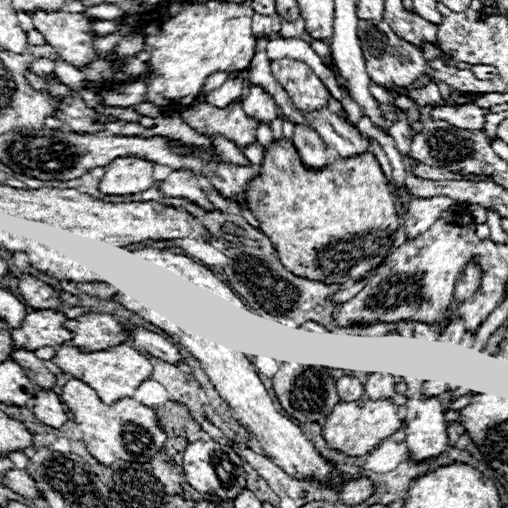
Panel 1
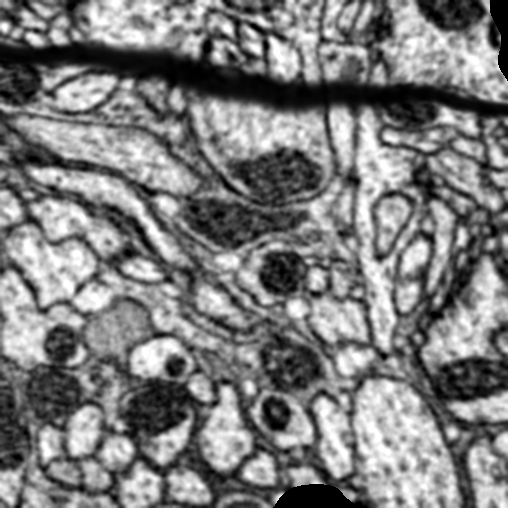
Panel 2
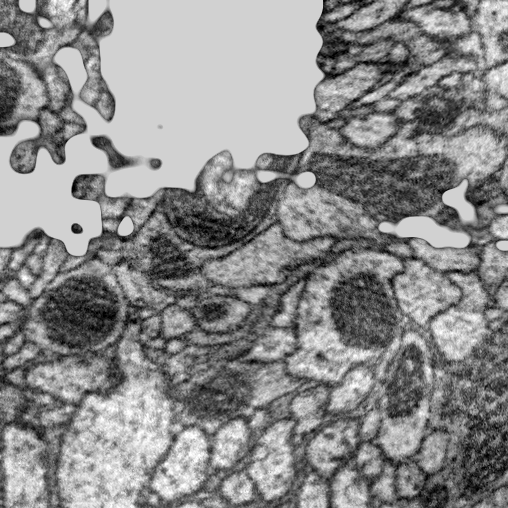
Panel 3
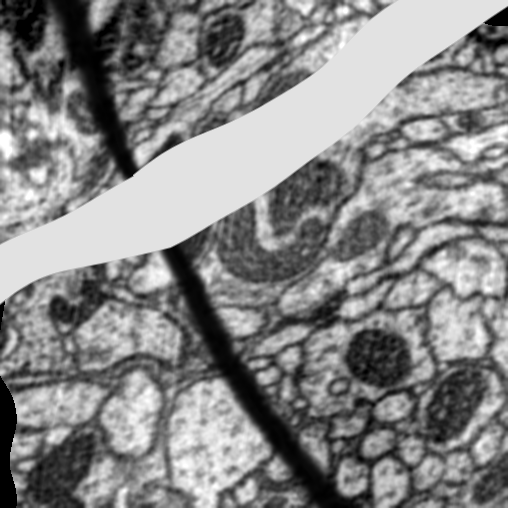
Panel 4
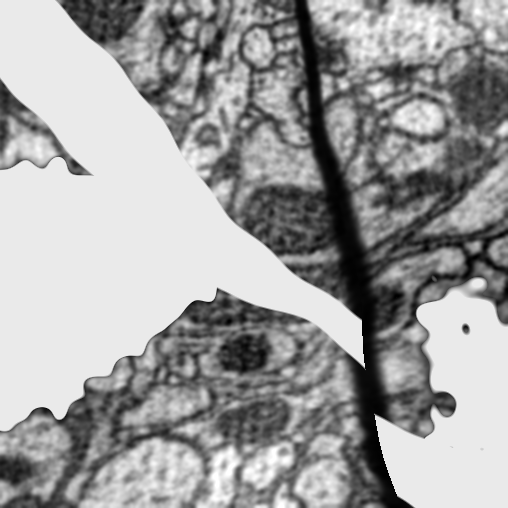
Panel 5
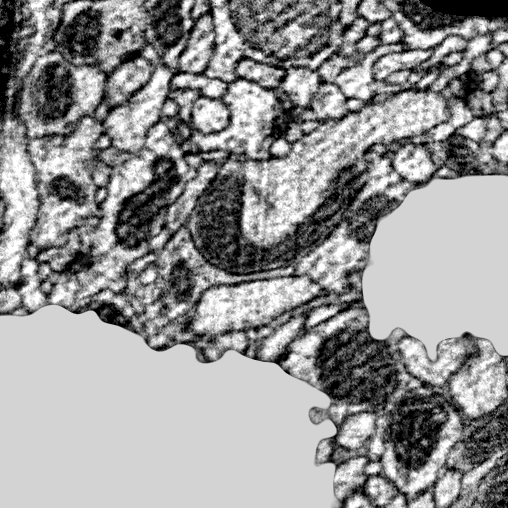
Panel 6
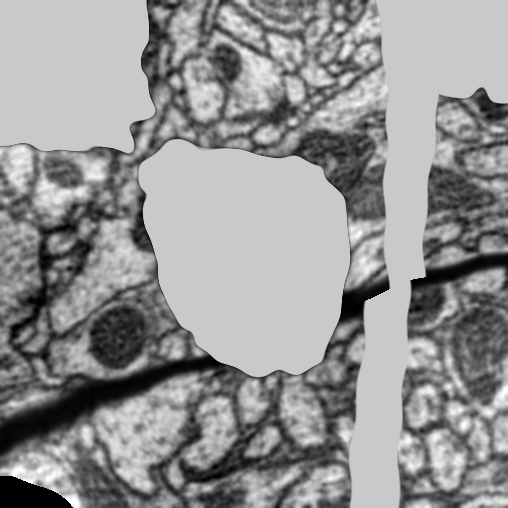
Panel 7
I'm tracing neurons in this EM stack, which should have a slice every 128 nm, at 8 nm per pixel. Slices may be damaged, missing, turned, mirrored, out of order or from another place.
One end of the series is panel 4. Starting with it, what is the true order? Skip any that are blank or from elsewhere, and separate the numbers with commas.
4, 7, 6, 3, 5, 2, 1

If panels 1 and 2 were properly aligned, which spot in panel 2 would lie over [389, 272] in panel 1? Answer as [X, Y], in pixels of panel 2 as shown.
[338, 213]

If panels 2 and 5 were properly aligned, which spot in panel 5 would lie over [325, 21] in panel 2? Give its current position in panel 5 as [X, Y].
[222, 6]

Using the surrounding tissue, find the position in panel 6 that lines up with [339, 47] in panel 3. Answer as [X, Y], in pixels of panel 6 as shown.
[389, 84]

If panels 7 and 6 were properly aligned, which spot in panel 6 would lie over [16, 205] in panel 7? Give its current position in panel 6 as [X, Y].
[10, 208]

